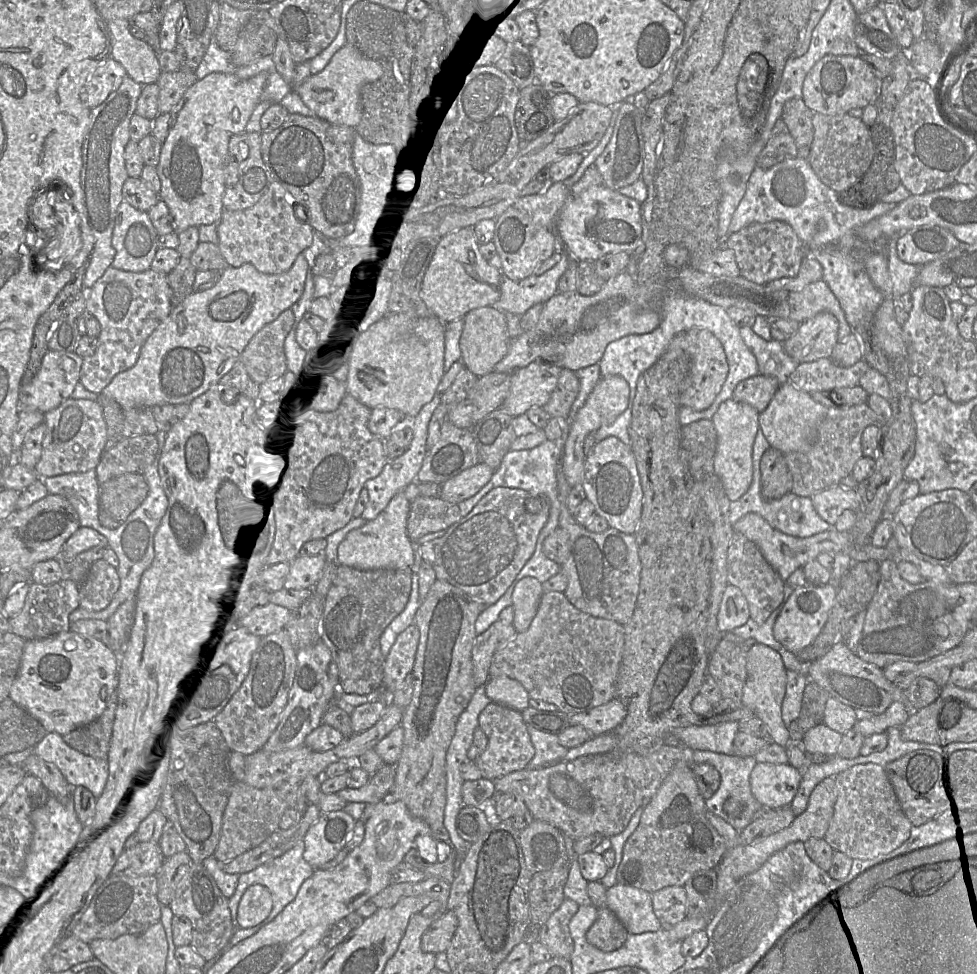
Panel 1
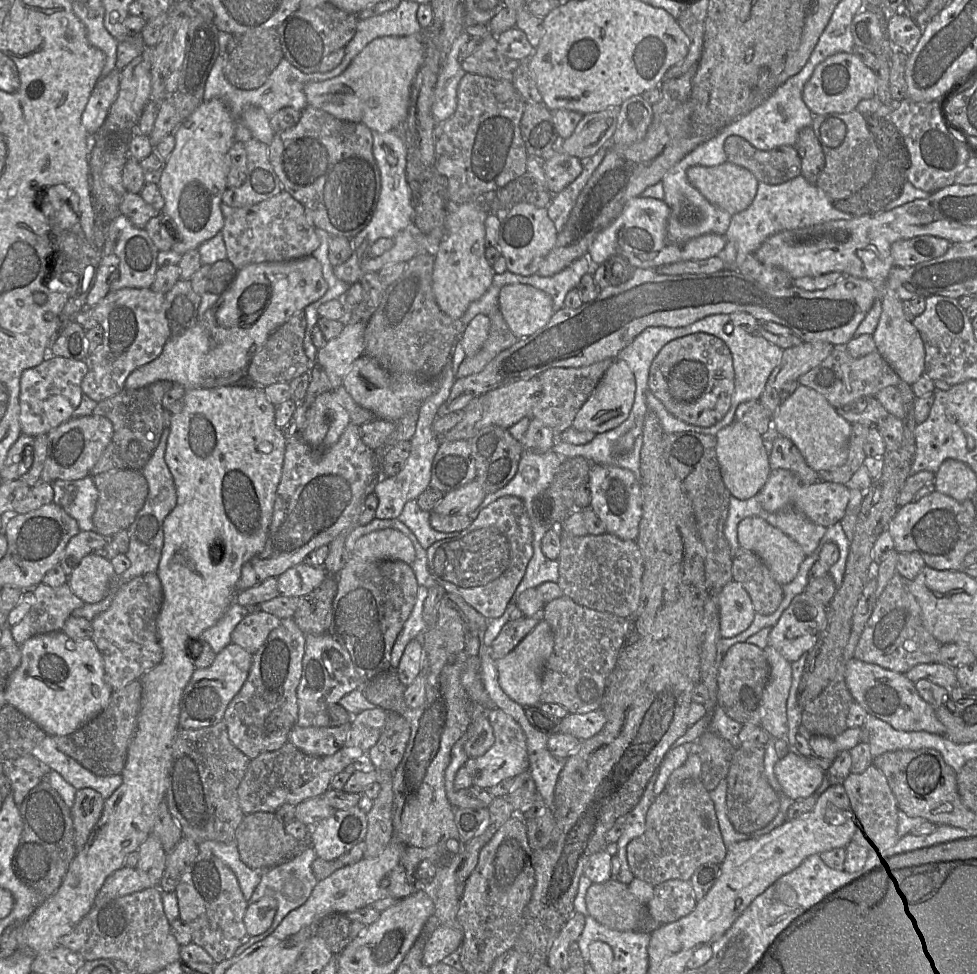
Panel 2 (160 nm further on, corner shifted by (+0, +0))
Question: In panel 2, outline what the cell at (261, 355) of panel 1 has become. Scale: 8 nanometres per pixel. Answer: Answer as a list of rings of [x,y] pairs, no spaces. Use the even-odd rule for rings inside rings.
[[[302,310],[276,329],[250,360],[246,368],[247,382],[266,387],[275,383],[289,383],[304,373],[309,373],[314,363],[308,359],[304,351],[306,325],[305,311]]]

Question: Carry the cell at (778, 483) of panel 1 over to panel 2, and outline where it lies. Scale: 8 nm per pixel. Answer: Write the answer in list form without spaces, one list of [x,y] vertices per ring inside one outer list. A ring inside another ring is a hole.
[[[781,435],[774,439],[769,464],[771,470],[792,471],[803,484],[812,484],[820,480],[819,472],[807,464],[798,447],[789,438]]]

